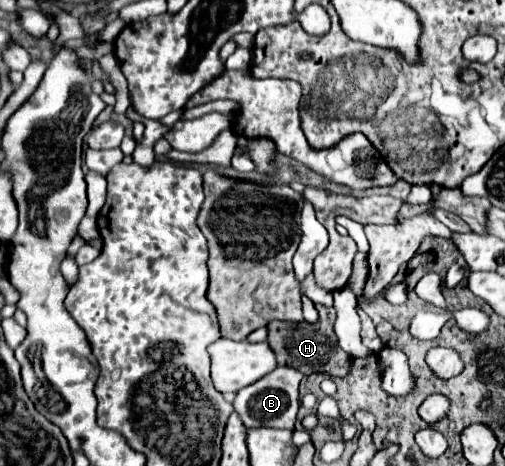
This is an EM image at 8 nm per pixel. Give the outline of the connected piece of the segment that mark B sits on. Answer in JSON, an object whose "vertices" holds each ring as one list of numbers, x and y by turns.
{"vertices":[[278,366,258,382,242,388,236,394,234,410,238,412,240,420,246,428,294,428,296,412,300,408,298,400,298,386,300,386,302,374,290,366]]}

